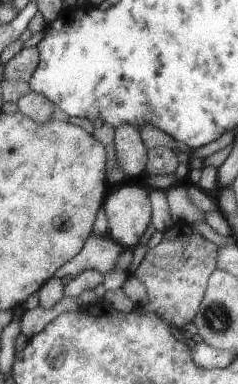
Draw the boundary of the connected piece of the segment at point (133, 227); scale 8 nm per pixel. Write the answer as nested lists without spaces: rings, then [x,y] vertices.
[[[126,180],[107,196],[107,235],[123,248],[134,248],[152,216],[151,200],[138,180]]]

